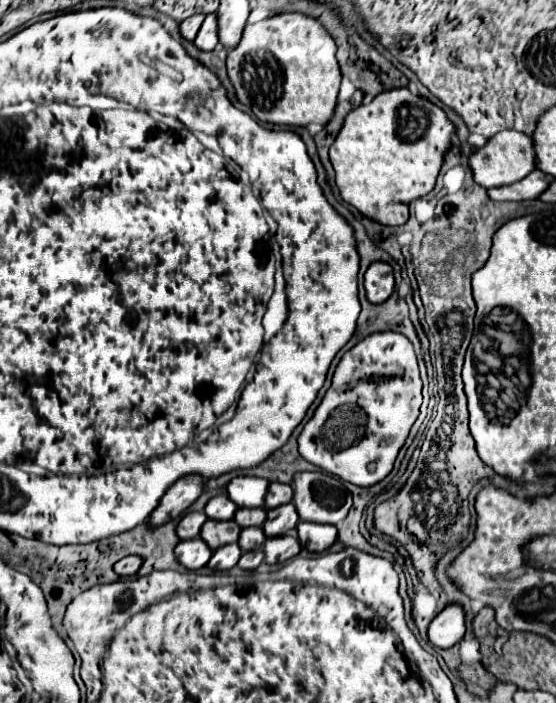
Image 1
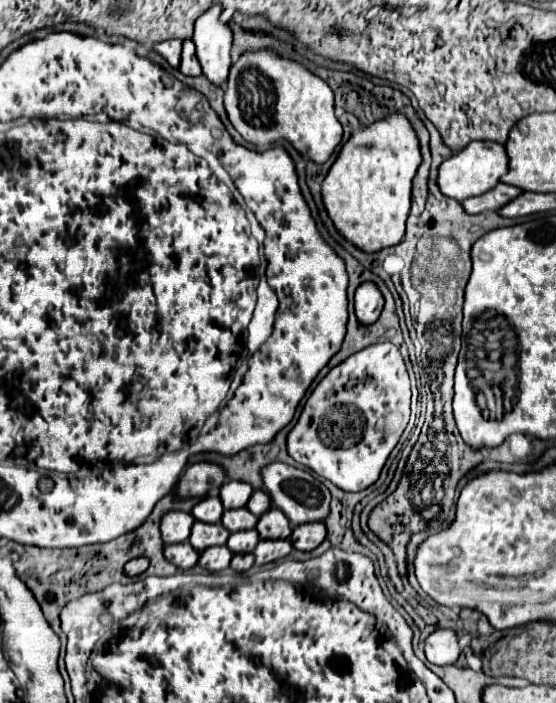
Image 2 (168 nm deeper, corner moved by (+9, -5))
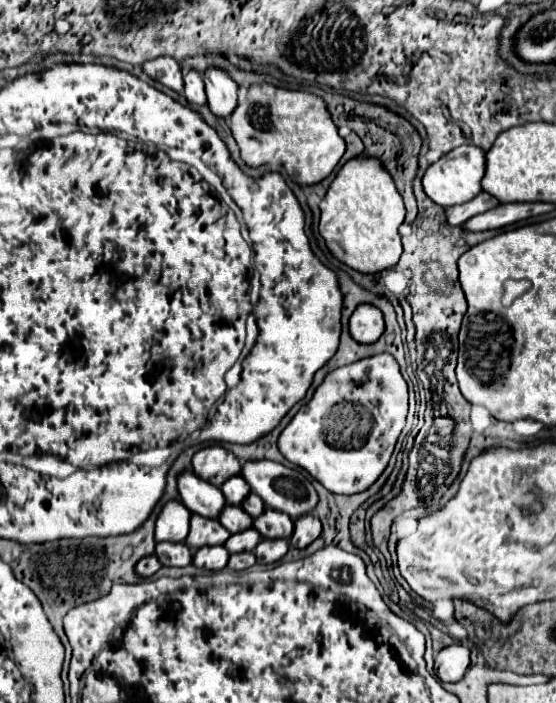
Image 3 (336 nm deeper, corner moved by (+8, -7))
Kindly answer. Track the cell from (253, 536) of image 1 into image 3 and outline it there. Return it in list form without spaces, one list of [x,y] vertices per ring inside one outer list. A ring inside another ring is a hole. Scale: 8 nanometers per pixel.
[[[250,527],[242,533],[230,535],[230,539],[224,543],[224,547],[230,553],[242,553],[242,551],[254,551],[258,543],[260,543],[260,533],[256,533],[256,529]]]

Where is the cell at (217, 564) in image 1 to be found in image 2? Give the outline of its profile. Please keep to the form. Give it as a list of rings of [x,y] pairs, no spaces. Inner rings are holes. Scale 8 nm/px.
[[[223,545],[223,547],[209,547],[201,553],[199,557],[199,565],[211,573],[215,571],[223,571],[229,567],[229,561],[231,561],[233,553]]]

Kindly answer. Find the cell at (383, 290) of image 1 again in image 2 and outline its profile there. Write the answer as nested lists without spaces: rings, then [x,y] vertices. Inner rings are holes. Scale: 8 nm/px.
[[[363,283],[355,293],[355,315],[361,325],[371,325],[379,319],[383,309],[383,295],[373,283]]]

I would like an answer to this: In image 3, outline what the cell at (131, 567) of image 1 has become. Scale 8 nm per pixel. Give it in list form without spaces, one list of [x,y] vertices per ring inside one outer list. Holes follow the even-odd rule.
[[[150,555],[150,557],[144,557],[144,559],[140,559],[140,561],[136,563],[136,573],[138,573],[140,577],[150,577],[150,575],[154,575],[160,567],[162,567],[162,565],[160,565],[158,557],[156,557],[156,555]]]

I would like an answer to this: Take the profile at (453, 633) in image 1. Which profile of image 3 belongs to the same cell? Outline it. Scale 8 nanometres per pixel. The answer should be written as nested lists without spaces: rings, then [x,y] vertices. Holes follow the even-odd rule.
[[[462,643],[448,645],[440,649],[434,657],[434,669],[440,681],[450,681],[450,683],[460,681],[468,665],[470,665],[470,649]]]

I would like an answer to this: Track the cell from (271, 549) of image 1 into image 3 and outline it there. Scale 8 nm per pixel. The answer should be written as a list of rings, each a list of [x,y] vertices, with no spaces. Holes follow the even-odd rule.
[[[262,539],[256,547],[256,557],[258,557],[258,563],[276,563],[280,561],[286,553],[288,553],[290,545],[286,539]]]

